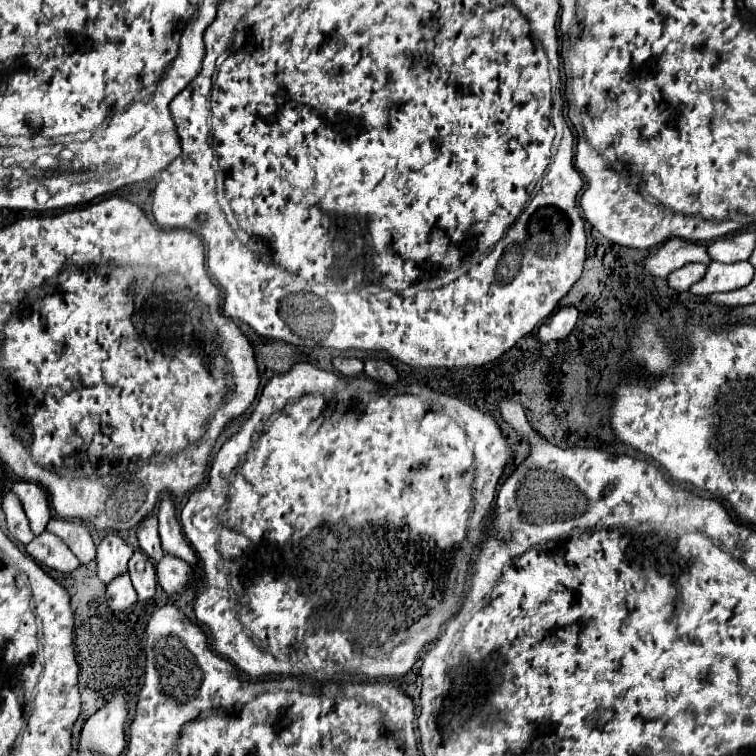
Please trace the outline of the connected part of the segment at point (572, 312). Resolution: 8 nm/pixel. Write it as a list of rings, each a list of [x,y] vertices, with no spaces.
[[[563,307],[553,313],[541,327],[539,327],[539,339],[543,343],[557,341],[567,337],[577,323],[577,309],[575,307]]]

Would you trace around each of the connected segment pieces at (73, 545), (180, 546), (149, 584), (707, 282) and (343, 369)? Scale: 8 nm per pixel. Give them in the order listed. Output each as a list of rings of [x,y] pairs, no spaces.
[[[53,517],[47,523],[47,531],[55,533],[77,555],[81,565],[87,565],[95,559],[97,549],[95,549],[95,543],[93,543],[93,539],[91,539],[91,535],[83,523]]]
[[[165,495],[161,505],[159,505],[159,535],[161,535],[161,543],[163,543],[163,549],[169,553],[169,555],[177,555],[181,561],[189,563],[189,565],[195,565],[197,563],[197,555],[195,551],[189,547],[183,531],[181,531],[181,525],[175,517],[175,509],[173,509],[173,499],[171,495]]]
[[[141,551],[133,553],[129,561],[129,575],[133,581],[133,587],[139,595],[139,601],[147,601],[155,595],[157,589],[157,577],[155,577],[155,565],[149,561],[149,557]]]
[[[737,261],[737,263],[709,263],[707,273],[703,279],[697,281],[689,289],[691,295],[711,295],[711,293],[725,293],[735,291],[751,283],[755,273],[755,267],[749,261]]]
[[[335,357],[333,361],[333,369],[339,371],[345,377],[353,377],[353,375],[361,375],[363,373],[363,361],[359,359],[351,359],[351,357]]]

